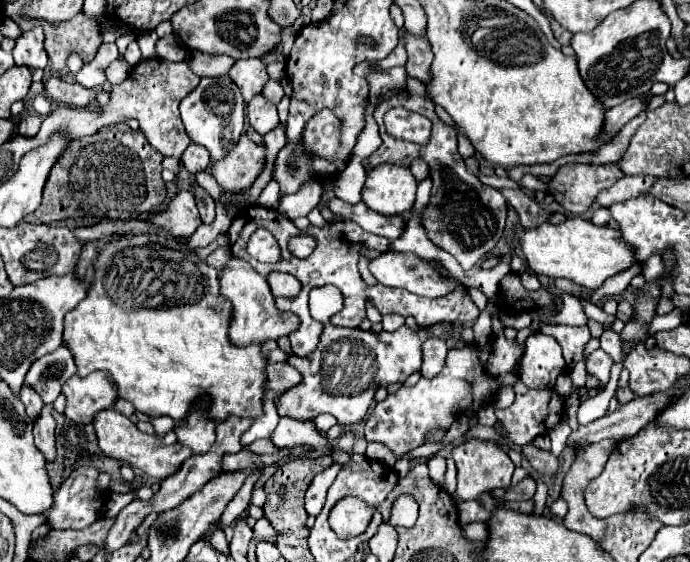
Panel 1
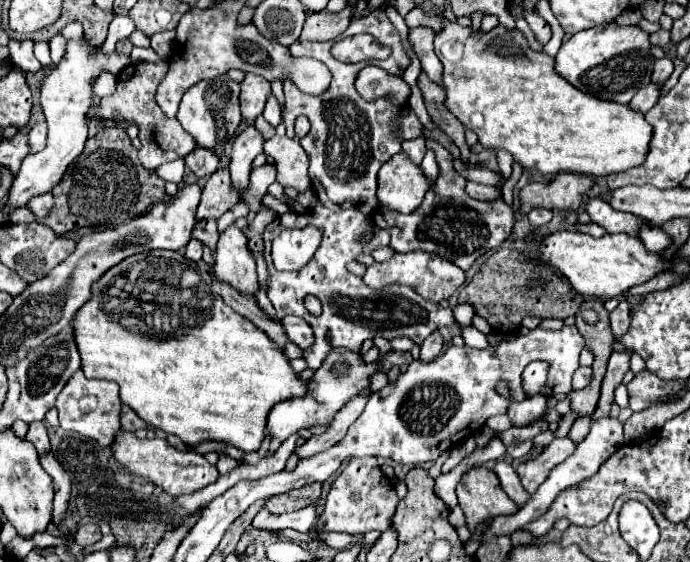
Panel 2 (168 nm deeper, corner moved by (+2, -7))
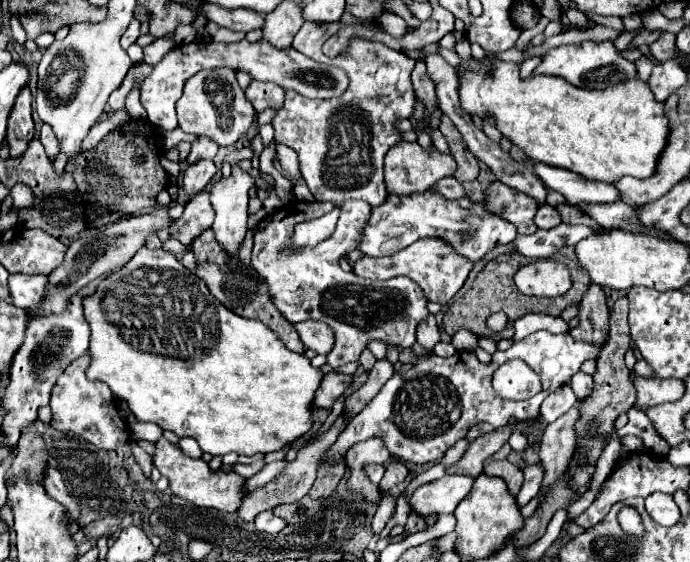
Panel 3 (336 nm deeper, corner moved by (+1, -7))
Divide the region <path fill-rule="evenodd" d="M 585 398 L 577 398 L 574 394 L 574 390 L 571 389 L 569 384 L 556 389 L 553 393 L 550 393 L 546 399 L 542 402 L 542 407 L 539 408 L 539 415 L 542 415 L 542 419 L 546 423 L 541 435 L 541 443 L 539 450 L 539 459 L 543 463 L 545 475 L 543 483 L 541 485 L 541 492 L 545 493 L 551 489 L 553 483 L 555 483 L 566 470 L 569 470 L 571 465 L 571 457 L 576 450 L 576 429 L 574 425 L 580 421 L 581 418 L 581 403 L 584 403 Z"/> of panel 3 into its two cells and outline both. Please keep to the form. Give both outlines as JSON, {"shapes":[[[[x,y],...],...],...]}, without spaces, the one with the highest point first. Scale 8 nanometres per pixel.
{"shapes":[[[[569,384],[564,385],[544,399],[542,407],[539,408],[539,415],[542,415],[542,419],[546,423],[553,423],[558,417],[569,411],[576,401],[577,397],[574,390]]],[[[577,398],[571,409],[546,425],[541,435],[539,459],[543,463],[545,475],[541,485],[541,492],[551,489],[571,465],[571,457],[576,450],[576,429],[574,425],[581,418],[581,403],[585,398]]]]}

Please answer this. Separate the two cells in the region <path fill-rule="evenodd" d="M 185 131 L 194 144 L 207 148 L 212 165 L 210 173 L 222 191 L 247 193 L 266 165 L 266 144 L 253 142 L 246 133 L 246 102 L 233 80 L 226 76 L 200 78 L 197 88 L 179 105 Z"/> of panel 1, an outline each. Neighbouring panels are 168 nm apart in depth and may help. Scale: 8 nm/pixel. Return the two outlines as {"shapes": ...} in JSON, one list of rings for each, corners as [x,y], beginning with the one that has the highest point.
{"shapes":[[[[228,75],[200,78],[197,88],[181,101],[179,110],[190,140],[207,148],[212,163],[228,156],[247,127],[246,102]]],[[[243,133],[237,146],[228,156],[212,163],[209,170],[222,191],[247,193],[259,173],[265,168],[266,154],[266,144],[257,144]]]]}

